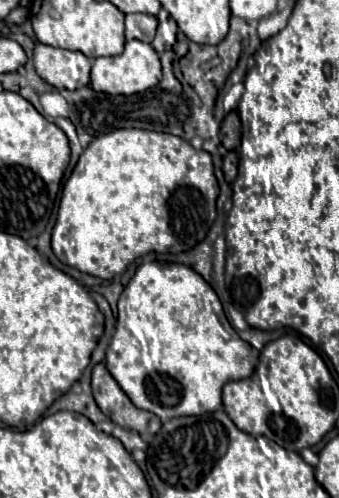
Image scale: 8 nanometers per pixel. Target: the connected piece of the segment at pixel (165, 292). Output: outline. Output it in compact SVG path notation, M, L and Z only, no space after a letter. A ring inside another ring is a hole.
M160 260L138 266L118 300L116 332L106 350L108 372L138 408L154 412L160 420L214 412L222 406L222 386L228 380L248 378L254 372L254 366L252 346L230 326L216 292L196 270L186 264Z

